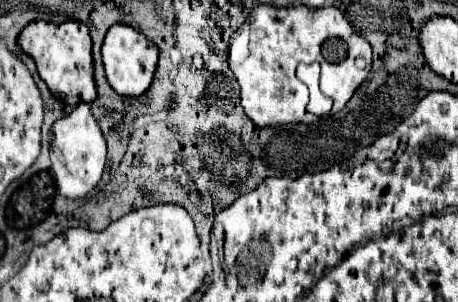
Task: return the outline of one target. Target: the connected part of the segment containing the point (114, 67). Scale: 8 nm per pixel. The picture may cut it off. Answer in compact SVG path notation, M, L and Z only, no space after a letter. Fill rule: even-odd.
M114 24L104 38L102 58L104 58L106 78L118 94L122 94L122 96L142 96L152 84L156 64L158 64L158 48L150 38L146 38L142 32L134 30L132 26Z

